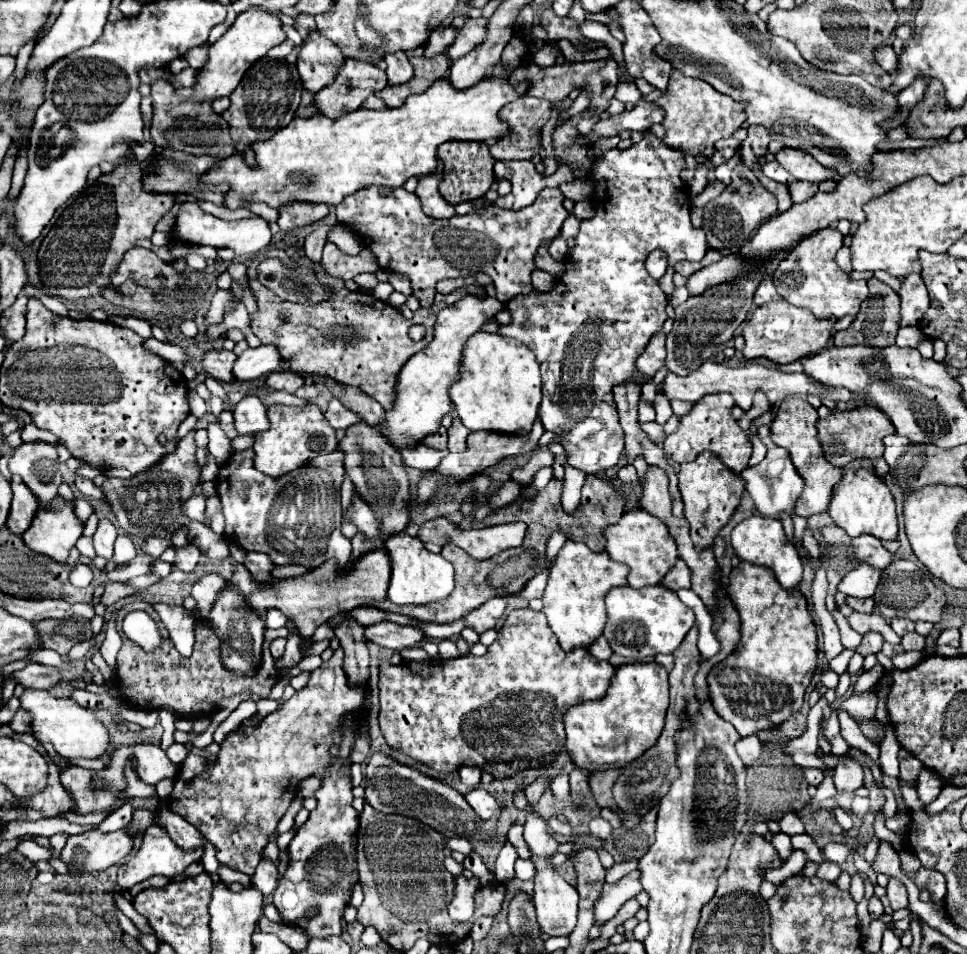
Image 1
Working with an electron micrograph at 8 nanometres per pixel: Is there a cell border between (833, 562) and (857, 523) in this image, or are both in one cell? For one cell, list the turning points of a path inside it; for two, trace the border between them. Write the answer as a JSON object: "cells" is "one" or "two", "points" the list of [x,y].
{"cells":"two","points":[[833,523],[842,528],[852,538],[869,534],[883,541]]}

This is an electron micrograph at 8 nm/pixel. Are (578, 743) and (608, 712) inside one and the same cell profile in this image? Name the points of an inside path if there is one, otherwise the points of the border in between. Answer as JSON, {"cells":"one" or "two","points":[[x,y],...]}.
{"cells":"one","points":[[598,727]]}

